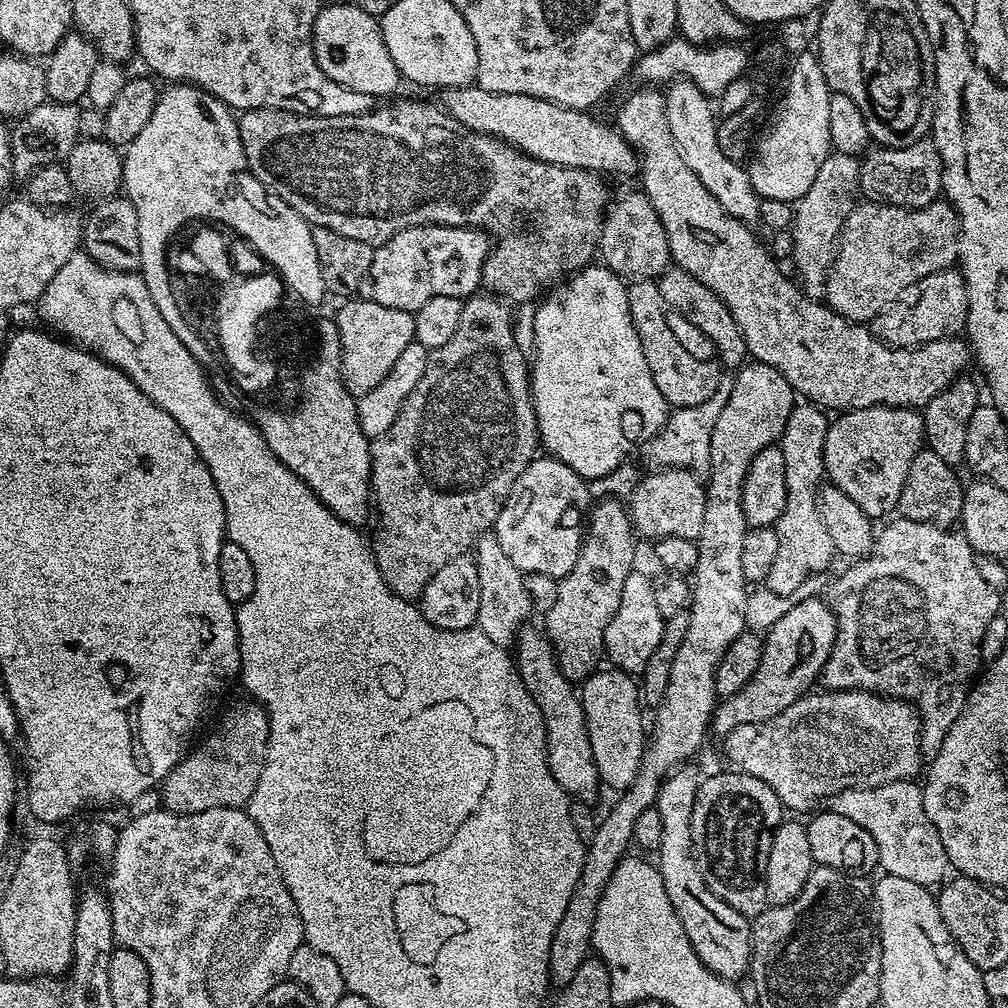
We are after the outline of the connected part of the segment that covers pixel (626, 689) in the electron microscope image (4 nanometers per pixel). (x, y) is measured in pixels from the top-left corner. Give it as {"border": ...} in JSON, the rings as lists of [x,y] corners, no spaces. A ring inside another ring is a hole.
{"border":[[[611,666],[605,669],[605,672],[594,673],[584,685],[579,685],[578,695],[601,785],[605,789],[623,790],[634,782],[646,747],[644,724],[640,721],[642,701],[637,681],[629,673]]]}

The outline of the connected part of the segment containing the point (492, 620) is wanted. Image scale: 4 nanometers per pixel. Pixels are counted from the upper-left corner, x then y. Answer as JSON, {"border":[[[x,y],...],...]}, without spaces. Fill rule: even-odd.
{"border":[[[492,530],[485,532],[476,540],[474,559],[478,566],[478,618],[475,627],[479,628],[482,634],[486,634],[486,638],[490,638],[494,646],[505,650],[511,649],[515,645],[516,635],[527,621],[524,619],[528,616],[528,588],[524,585],[525,573],[520,572],[518,566],[510,562],[510,558],[506,558],[506,550],[502,550],[502,542],[498,542],[496,533]]]}

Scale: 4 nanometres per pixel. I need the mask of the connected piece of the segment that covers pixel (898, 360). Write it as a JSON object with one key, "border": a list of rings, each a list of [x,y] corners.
{"border":[[[810,296],[800,312],[783,320],[782,326],[764,326],[756,334],[743,335],[745,351],[757,363],[774,367],[799,397],[833,412],[884,404],[923,407],[971,365],[971,349],[958,339],[941,336],[915,348],[893,348],[877,339],[869,327],[842,319],[828,305]]]}

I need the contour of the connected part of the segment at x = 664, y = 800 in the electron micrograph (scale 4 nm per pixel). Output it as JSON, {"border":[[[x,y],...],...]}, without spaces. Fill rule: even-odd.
{"border":[[[680,766],[677,767],[671,774],[666,775],[660,785],[660,792],[657,794],[654,807],[656,808],[658,814],[661,815],[662,820],[661,844],[658,851],[658,857],[660,857],[660,862],[658,861],[658,869],[661,874],[662,882],[665,886],[666,894],[668,895],[668,900],[672,904],[672,908],[676,912],[676,916],[682,922],[682,930],[686,930],[686,938],[690,942],[690,946],[694,950],[694,954],[699,960],[701,960],[702,963],[704,963],[704,967],[707,968],[708,971],[712,972],[716,976],[719,976],[722,980],[732,982],[735,981],[735,976],[740,976],[747,970],[748,960],[751,961],[753,959],[752,926],[749,917],[738,914],[738,910],[734,910],[734,906],[730,906],[726,903],[726,901],[724,901],[724,899],[721,898],[721,896],[714,894],[709,877],[706,875],[705,869],[702,867],[701,857],[698,855],[694,845],[692,845],[692,811],[694,810],[694,802],[696,801],[696,791],[700,789],[701,777],[699,775],[696,776],[695,770],[690,767],[692,766]]]}

